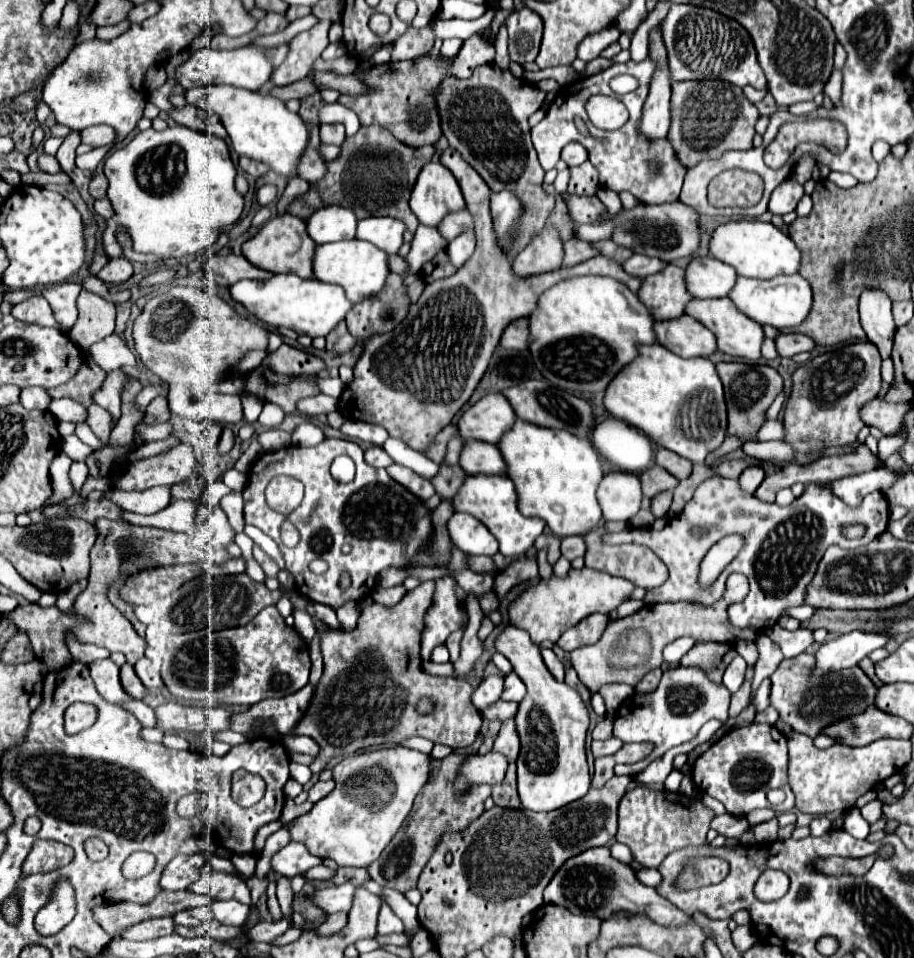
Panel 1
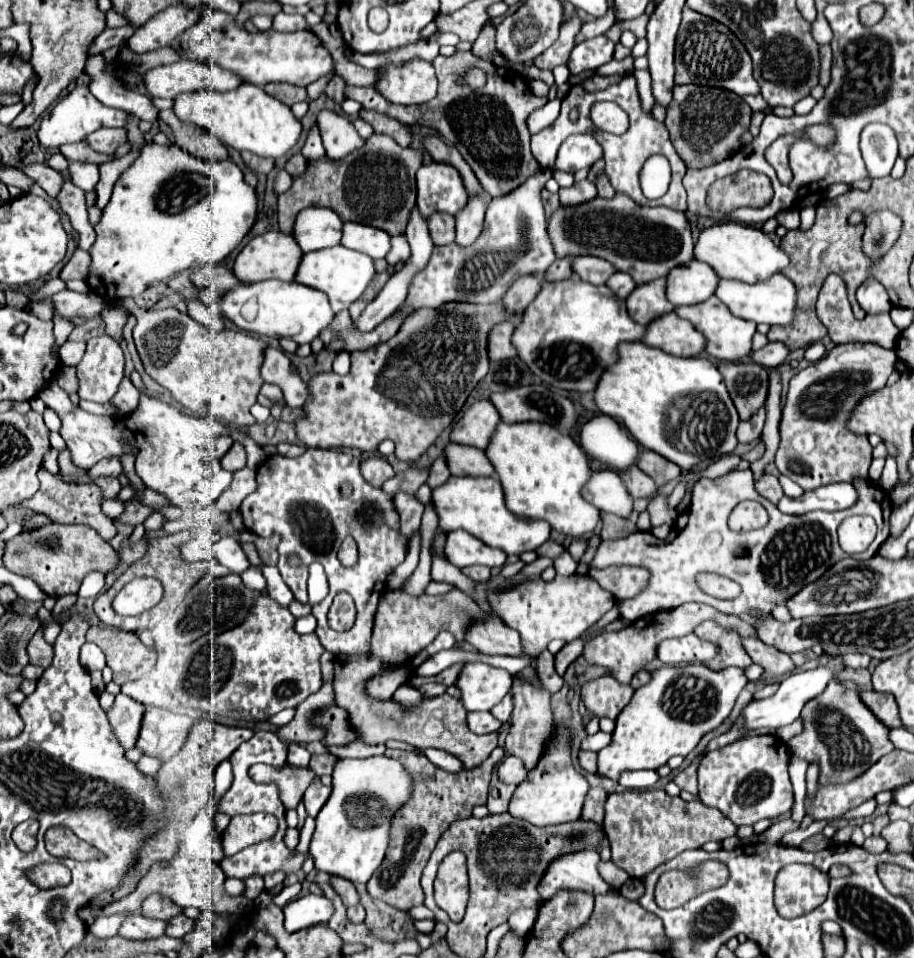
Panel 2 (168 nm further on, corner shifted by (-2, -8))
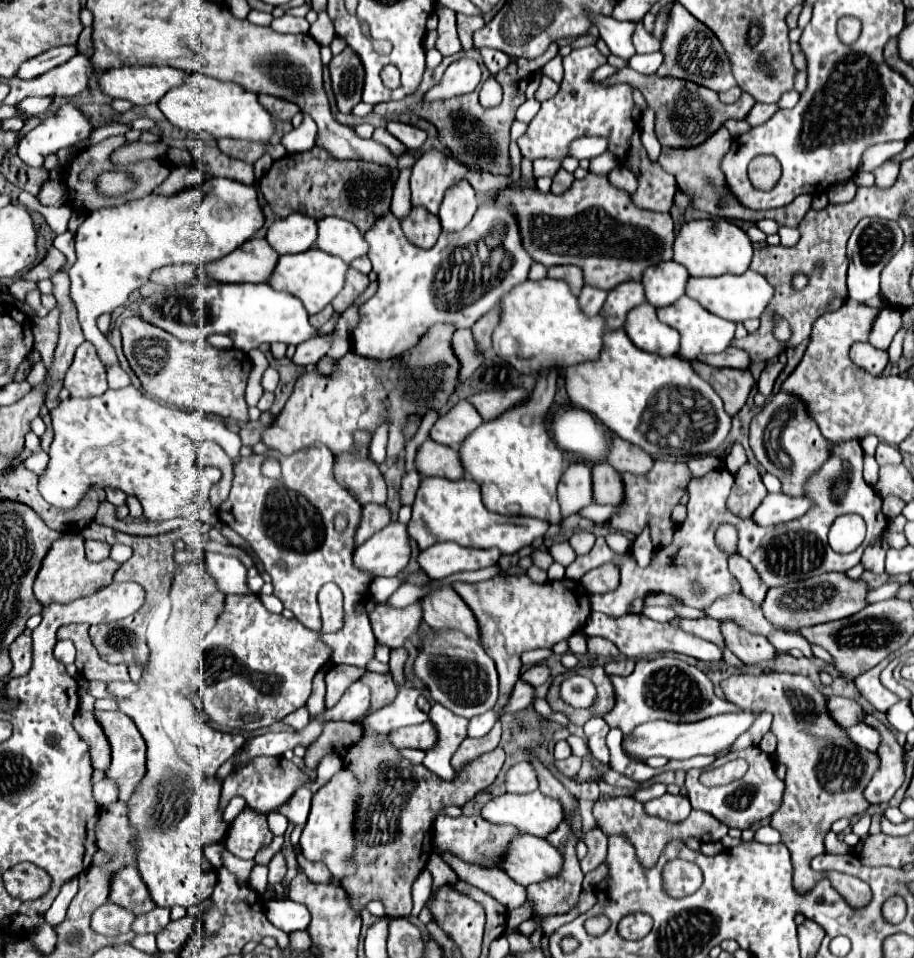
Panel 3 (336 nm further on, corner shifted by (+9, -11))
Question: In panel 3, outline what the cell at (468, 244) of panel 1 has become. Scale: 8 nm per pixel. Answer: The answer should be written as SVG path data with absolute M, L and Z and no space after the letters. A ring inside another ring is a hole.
M467 179L457 181L451 189L447 189L443 197L443 205L439 209L439 221L443 231L461 231L477 211L477 193Z

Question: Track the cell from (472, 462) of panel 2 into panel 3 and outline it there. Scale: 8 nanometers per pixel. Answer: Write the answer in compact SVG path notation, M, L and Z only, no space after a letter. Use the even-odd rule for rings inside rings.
M427 439L417 449L415 467L417 467L419 475L423 475L423 477L439 475L439 477L445 477L445 479L461 479L465 475L459 453L451 447L439 445L431 439Z

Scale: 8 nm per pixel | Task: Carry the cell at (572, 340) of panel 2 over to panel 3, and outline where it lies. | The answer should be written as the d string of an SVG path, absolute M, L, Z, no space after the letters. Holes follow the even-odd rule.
M525 281L511 289L511 293L505 293L499 309L501 319L493 333L493 351L521 373L537 375L551 365L565 369L599 357L605 321L601 315L585 317L565 281Z

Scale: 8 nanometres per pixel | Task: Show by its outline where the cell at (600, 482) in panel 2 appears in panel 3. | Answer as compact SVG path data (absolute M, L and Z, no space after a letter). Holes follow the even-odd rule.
M571 463L563 471L563 481L559 481L557 497L563 511L563 519L591 505L591 467L585 463Z

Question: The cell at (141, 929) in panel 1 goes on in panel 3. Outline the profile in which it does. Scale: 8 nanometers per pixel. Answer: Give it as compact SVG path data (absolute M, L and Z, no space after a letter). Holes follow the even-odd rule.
M107 903L95 909L91 917L91 927L101 935L121 935L121 933L131 931L133 919L135 915L131 911L117 907L113 903Z

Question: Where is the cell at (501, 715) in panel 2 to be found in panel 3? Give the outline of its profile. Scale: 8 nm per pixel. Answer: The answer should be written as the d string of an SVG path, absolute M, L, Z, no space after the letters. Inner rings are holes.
M493 709L487 711L487 713L483 713L483 715L479 715L479 717L469 719L467 737L483 737L483 735L487 735L491 731L491 727L493 727L495 721L497 719L495 719L495 711Z

